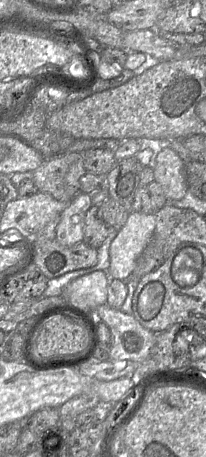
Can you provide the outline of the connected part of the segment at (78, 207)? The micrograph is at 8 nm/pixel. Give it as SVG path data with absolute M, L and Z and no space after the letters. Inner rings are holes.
M80 191L60 214L55 239L65 246L73 246L84 237L84 218L89 208L95 204L95 197Z

